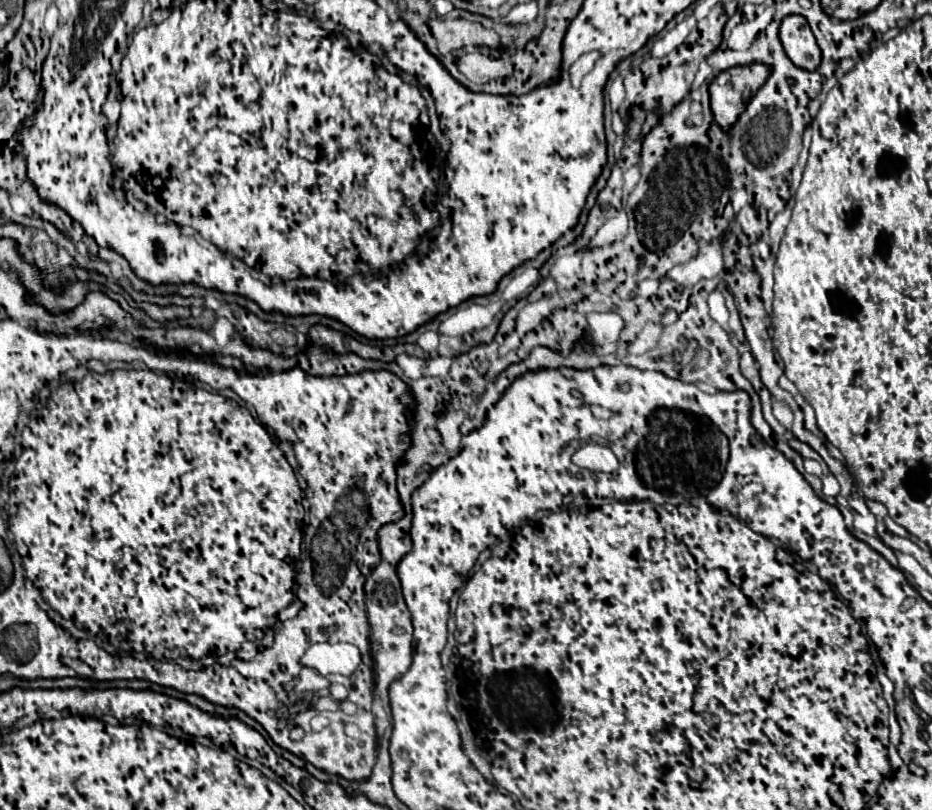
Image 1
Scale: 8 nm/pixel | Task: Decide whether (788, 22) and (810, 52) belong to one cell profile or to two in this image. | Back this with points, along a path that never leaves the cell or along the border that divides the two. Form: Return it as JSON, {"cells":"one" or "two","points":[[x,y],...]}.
{"cells":"one","points":[[806,46]]}

